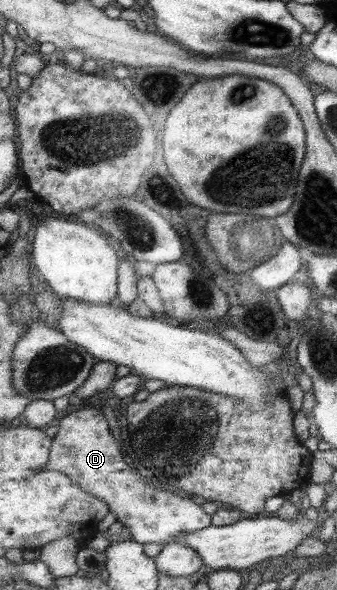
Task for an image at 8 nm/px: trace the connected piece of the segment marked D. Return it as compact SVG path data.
M79 407L59 421L52 437L44 469L63 474L80 490L97 497L129 533L136 543L169 543L185 533L192 533L211 525L211 516L182 493L169 493L165 488L148 485L136 469L130 469L120 454L119 441L110 434L100 409Z

